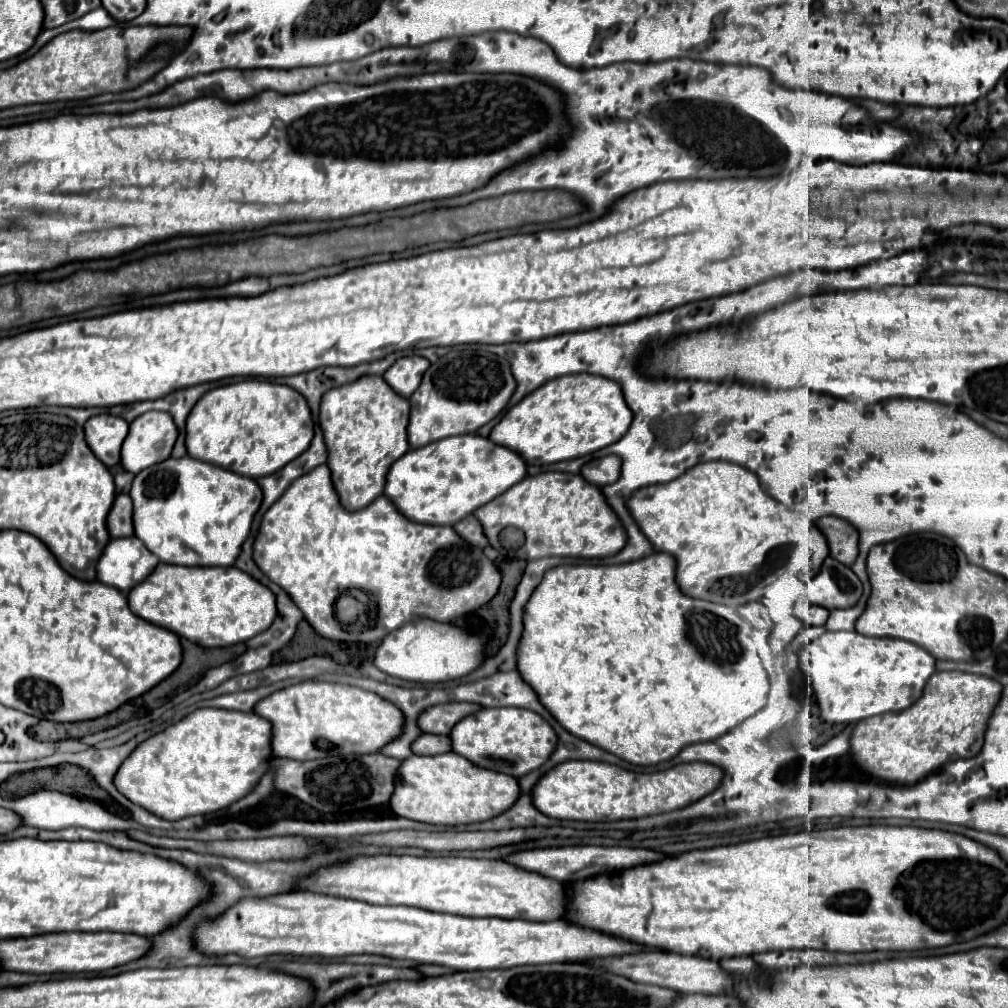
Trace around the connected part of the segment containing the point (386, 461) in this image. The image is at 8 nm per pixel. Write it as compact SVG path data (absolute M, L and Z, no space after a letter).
M364 376L324 394L320 426L328 448L332 482L344 508L360 510L384 492L390 466L410 450L406 440L408 412L408 400L394 394L382 376Z

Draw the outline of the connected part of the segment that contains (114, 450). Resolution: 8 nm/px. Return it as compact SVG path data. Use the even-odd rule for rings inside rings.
M98 414L84 424L84 432L88 446L96 458L102 460L102 464L108 464L110 468L120 462L120 448L128 434L126 420L112 414Z

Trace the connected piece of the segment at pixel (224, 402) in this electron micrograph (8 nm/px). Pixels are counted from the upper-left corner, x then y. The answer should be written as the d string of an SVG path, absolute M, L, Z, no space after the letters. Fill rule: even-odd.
M242 380L206 392L186 420L186 448L192 458L248 478L278 472L310 446L312 436L314 424L304 396L264 380Z

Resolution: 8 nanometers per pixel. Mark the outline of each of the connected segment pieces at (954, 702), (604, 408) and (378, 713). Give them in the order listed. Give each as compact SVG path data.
M934 672L918 702L902 712L880 714L856 724L852 754L878 780L916 784L958 758L972 758L984 744L988 720L1002 696L1002 684L980 674Z
M586 372L568 374L542 384L512 406L492 428L490 440L518 452L528 464L552 464L618 442L628 432L632 418L618 382Z
M308 680L278 690L256 704L256 714L272 722L272 750L278 758L316 760L326 756L380 752L404 728L404 714L382 696L334 682Z

